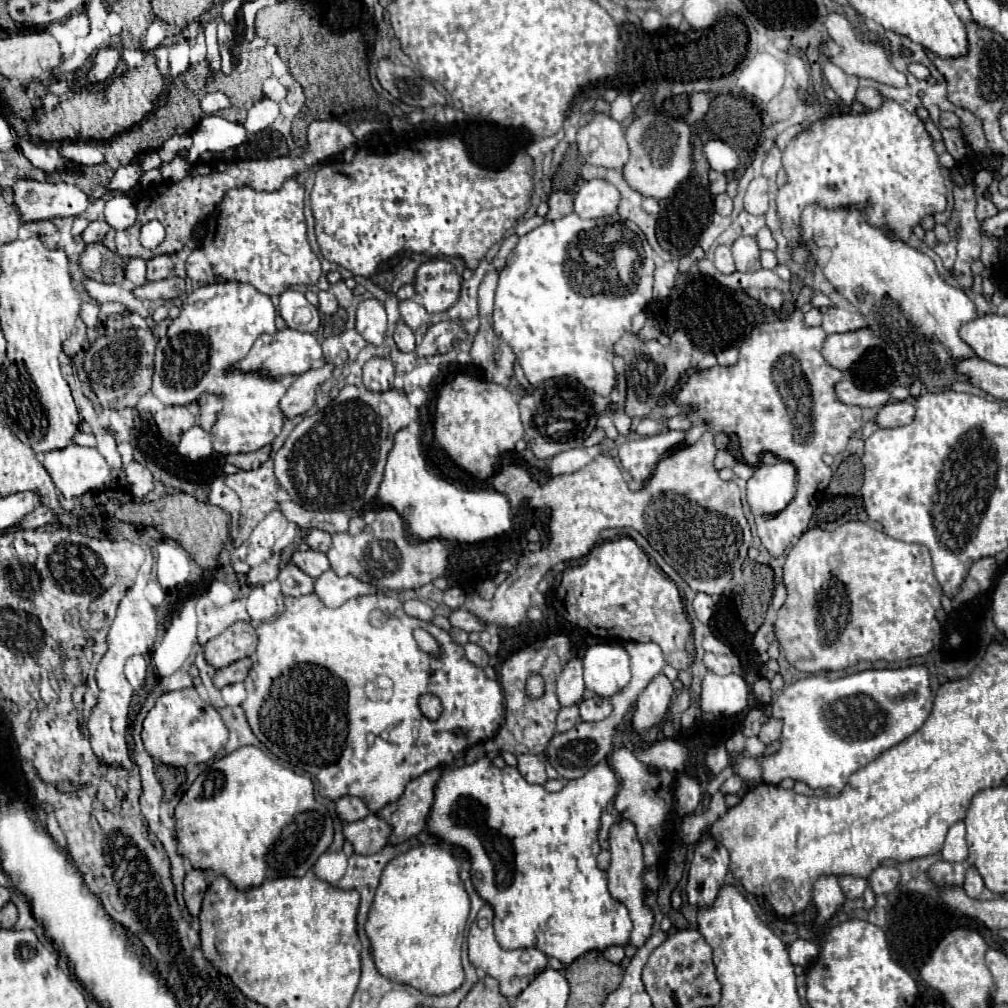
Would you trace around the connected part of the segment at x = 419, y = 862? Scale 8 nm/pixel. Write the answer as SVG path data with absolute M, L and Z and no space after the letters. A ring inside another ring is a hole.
M432 834L418 846L392 858L380 878L374 904L368 914L366 934L372 942L376 968L380 974L394 982L410 984L426 994L448 994L462 986L464 970L460 964L460 948L464 940L464 928L470 912L470 898L460 880L460 870L454 854L444 848L444 842Z

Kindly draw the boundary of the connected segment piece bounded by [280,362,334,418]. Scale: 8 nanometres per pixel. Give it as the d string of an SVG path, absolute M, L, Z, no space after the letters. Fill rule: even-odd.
M330 362L320 364L308 372L300 374L292 382L292 386L284 394L284 398L280 400L280 408L282 408L284 416L294 418L294 416L306 414L316 402L318 388L324 384L324 380L332 378L332 374L334 374L334 364L330 364Z

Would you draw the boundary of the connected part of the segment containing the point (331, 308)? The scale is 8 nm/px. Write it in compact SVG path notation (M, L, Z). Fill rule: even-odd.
M318 292L318 298L320 298L320 312L324 312L326 316L332 316L338 312L338 300L332 292Z

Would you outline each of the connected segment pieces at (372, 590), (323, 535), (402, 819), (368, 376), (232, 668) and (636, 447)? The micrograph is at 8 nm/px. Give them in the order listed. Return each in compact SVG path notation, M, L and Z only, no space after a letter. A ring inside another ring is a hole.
M326 570L320 578L316 578L314 592L326 606L336 608L336 606L342 606L350 598L356 598L362 594L376 594L378 588L372 586L370 582L360 582L360 578L352 574L340 578L336 576L334 570Z
M310 530L310 534L306 536L306 542L310 548L326 552L330 548L330 534L324 530Z
M434 768L410 780L402 798L378 812L378 816L392 824L390 844L414 838L426 828L426 820L434 802L436 782L440 780L440 776L442 768Z
M372 356L366 364L364 364L364 386L368 390L374 392L382 392L394 386L394 364L390 358L382 358L382 356Z
M242 658L242 660L236 660L220 670L216 670L216 676L214 676L214 686L216 688L222 688L226 684L236 684L236 682L242 682L246 676L248 676L248 670L250 670L252 662L250 658Z
M684 430L666 432L664 436L654 436L652 440L628 440L620 446L618 456L622 456L622 466L636 482L646 482L660 458L674 446L680 446L686 438Z

